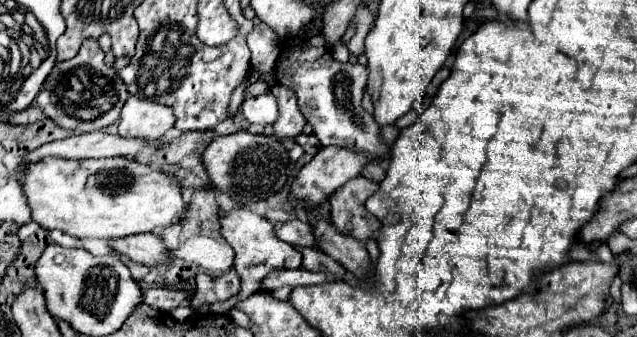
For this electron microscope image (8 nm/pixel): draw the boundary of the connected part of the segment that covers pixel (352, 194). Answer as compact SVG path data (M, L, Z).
M362 176L348 180L334 196L330 198L332 214L330 220L334 228L346 236L358 240L370 240L380 230L380 220L366 210L366 200L378 190L376 182L370 182Z

